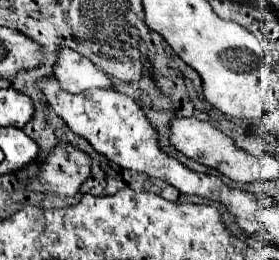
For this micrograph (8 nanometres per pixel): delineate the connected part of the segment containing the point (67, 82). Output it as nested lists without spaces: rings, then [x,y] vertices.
[[[74,50],[60,52],[60,60],[54,64],[54,76],[64,90],[74,94],[82,94],[92,88],[112,88],[112,80],[108,78],[108,74],[98,70],[90,60]]]

